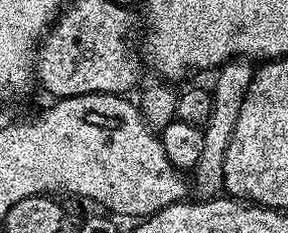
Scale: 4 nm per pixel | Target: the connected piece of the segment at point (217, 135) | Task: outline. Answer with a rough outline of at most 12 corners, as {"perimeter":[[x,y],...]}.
{"perimeter":[[227,60],[210,84],[212,114],[203,125],[193,171],[201,199],[223,193],[226,150],[256,68]]}

